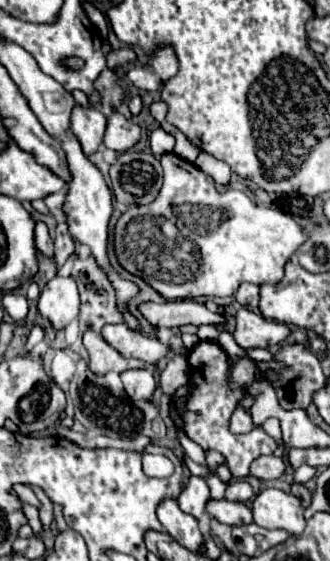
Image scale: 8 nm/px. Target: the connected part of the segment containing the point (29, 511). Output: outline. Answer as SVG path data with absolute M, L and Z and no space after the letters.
M23 504L23 512L25 512L25 516L27 516L27 520L29 520L29 526L33 528L34 534L41 538L42 525L41 522L39 522L39 510L37 510L35 506L31 506L31 504Z

